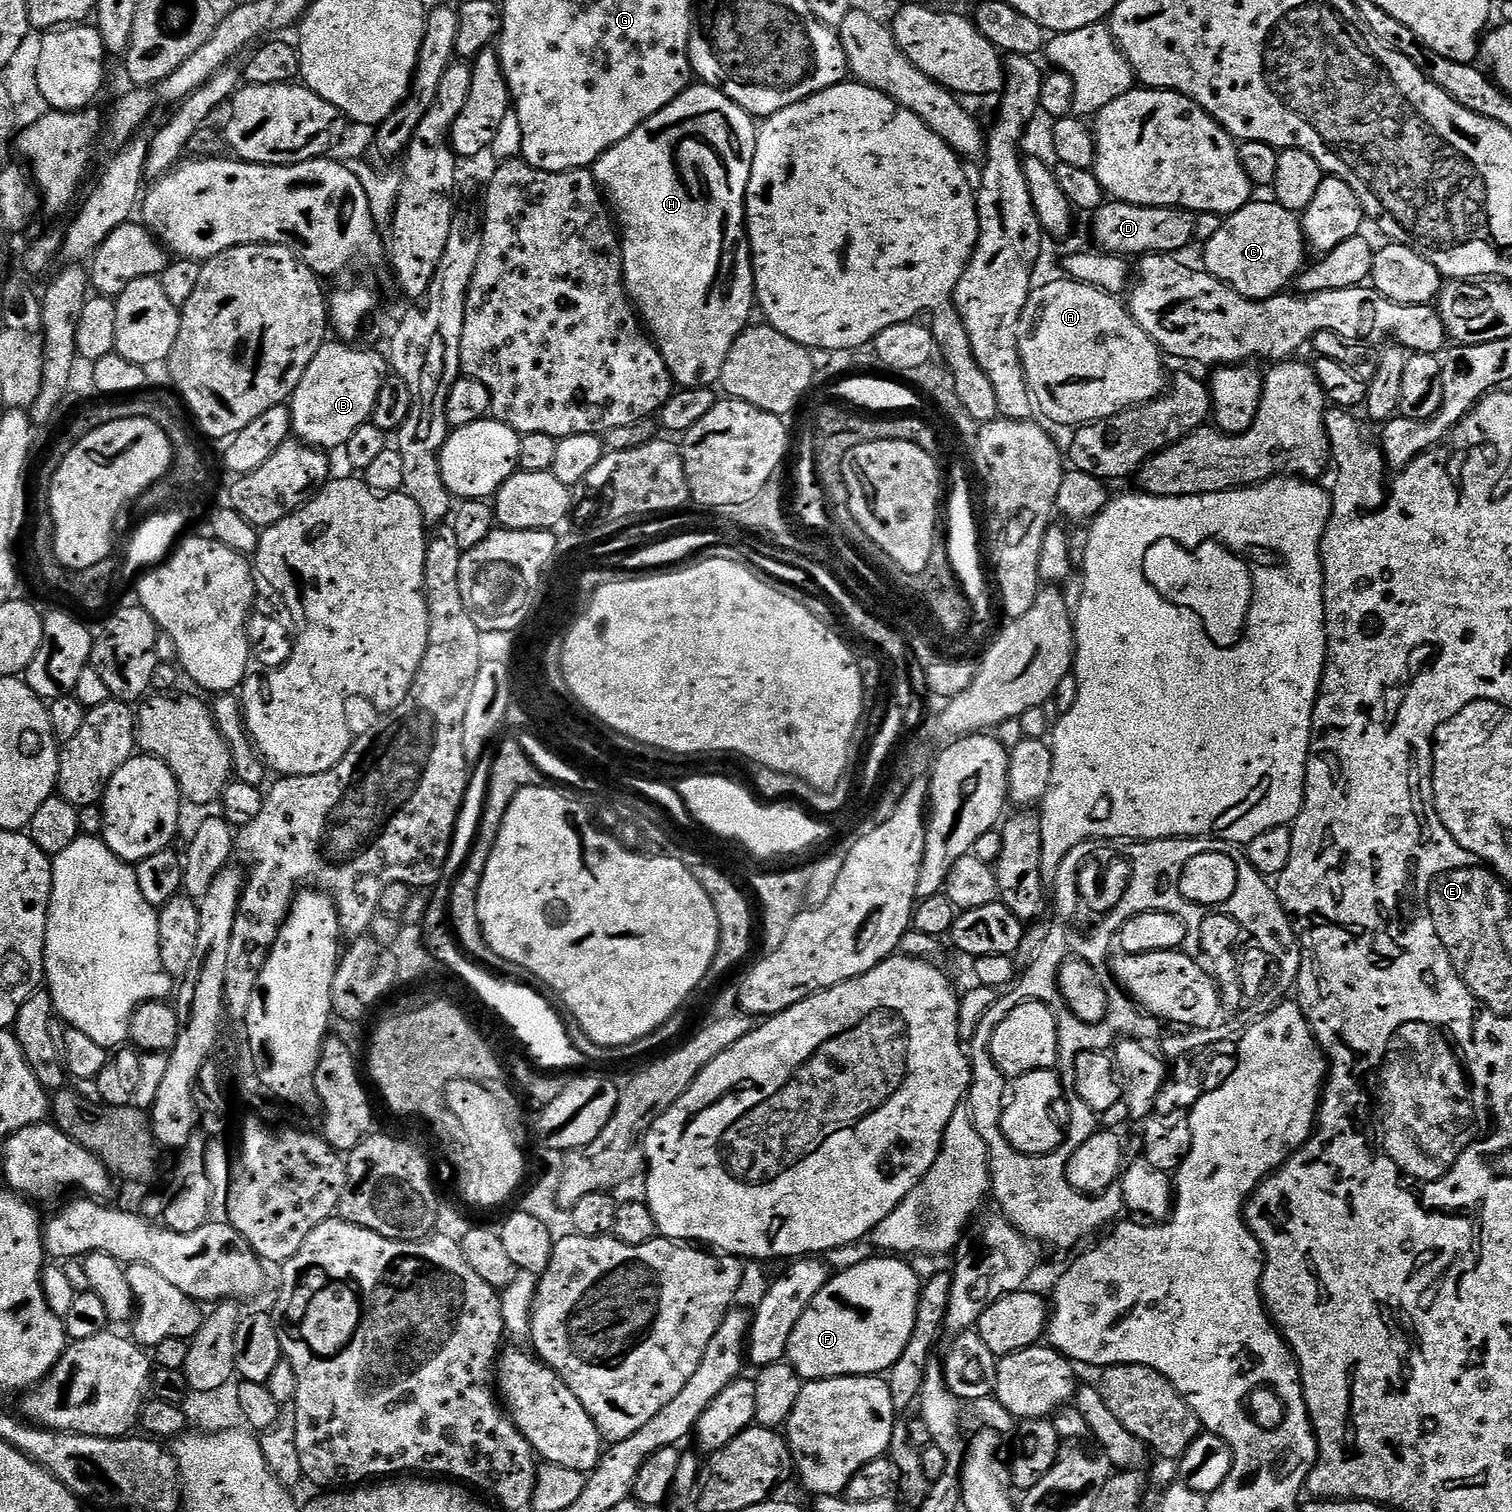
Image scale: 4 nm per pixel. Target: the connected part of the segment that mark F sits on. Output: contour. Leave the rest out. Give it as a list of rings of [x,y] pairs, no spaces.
[[[888,1254],[864,1261],[852,1269],[837,1271],[828,1284],[814,1294],[814,1302],[810,1302],[802,1318],[798,1318],[798,1326],[794,1326],[794,1334],[790,1334],[787,1363],[804,1382],[887,1373],[906,1350],[914,1332],[921,1287],[922,1281],[914,1274],[909,1261]]]

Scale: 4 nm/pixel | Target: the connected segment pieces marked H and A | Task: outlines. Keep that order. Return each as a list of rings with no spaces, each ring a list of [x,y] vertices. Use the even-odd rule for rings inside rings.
[[[696,82],[682,94],[678,94],[662,110],[658,110],[658,114],[654,114],[649,120],[642,122],[630,135],[622,138],[622,142],[618,142],[610,150],[603,152],[594,165],[596,182],[600,186],[601,193],[610,201],[611,211],[618,221],[620,256],[624,259],[624,287],[628,290],[639,319],[650,329],[651,339],[660,349],[673,381],[681,389],[706,388],[719,381],[722,366],[726,362],[734,342],[739,338],[741,332],[749,327],[751,320],[748,319],[752,316],[752,308],[754,312],[756,283],[752,273],[752,253],[748,246],[744,199],[748,193],[750,170],[754,162],[757,131],[757,121],[749,116],[746,110],[742,110],[733,100],[726,98],[726,94],[722,94],[717,88],[712,88],[703,82]]]
[[[1064,279],[1040,290],[1038,298],[1036,321],[1032,324],[1032,333],[1023,337],[1020,357],[1028,379],[1027,391],[1032,392],[1036,399],[1035,407],[1038,412],[1040,407],[1045,421],[1083,426],[1145,403],[1144,384],[1139,380],[1140,371],[1147,366],[1148,360],[1152,364],[1158,363],[1162,349],[1152,341],[1150,334],[1146,334],[1146,330],[1142,330],[1142,326],[1138,326],[1138,322],[1134,322],[1131,312],[1117,297],[1094,286],[1080,284],[1077,280]]]

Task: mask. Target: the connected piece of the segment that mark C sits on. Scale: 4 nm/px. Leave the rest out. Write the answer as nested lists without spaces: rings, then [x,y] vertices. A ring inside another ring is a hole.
[[[1249,202],[1242,210],[1233,212],[1223,221],[1218,234],[1214,234],[1214,238],[1210,238],[1203,245],[1204,264],[1202,263],[1202,268],[1211,276],[1218,277],[1221,283],[1227,284],[1238,295],[1250,300],[1266,300],[1283,293],[1300,275],[1306,264],[1306,259],[1304,260],[1306,241],[1302,220],[1297,213],[1286,210],[1281,204],[1275,202],[1256,203]]]

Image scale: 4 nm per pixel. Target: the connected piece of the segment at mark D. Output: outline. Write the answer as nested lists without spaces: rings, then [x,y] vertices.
[[[1109,199],[1107,202],[1102,203],[1096,211],[1093,211],[1090,218],[1092,218],[1092,236],[1096,239],[1095,247],[1110,252],[1113,256],[1122,256],[1125,258],[1139,258],[1153,254],[1180,254],[1180,251],[1182,251],[1188,243],[1193,243],[1196,235],[1196,216],[1193,215],[1193,213],[1187,212],[1185,208],[1151,208],[1150,206],[1134,206],[1133,204],[1122,202],[1121,200]]]

